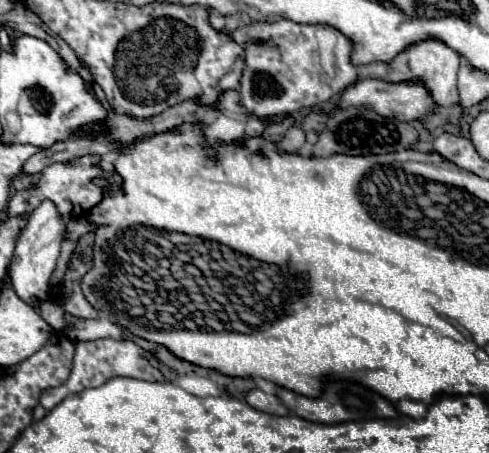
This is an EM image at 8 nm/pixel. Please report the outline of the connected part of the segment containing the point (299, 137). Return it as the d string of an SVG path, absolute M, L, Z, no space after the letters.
M291 126L287 130L287 134L283 136L283 140L277 144L277 150L283 154L295 154L295 152L301 152L303 150L303 144L305 144L305 132L299 128L299 126Z

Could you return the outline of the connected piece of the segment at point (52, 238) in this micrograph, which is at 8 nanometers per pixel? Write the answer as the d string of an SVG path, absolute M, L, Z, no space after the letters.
M43 200L31 214L21 230L21 236L15 244L15 254L11 260L11 282L21 300L27 304L37 304L49 298L49 278L55 270L59 258L59 248L65 238L65 222L51 200Z

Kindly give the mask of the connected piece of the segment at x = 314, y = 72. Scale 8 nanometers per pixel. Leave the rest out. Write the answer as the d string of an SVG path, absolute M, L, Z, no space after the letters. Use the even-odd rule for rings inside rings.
M281 20L275 24L241 24L233 32L229 32L231 40L245 50L245 68L239 94L241 106L247 110L247 114L261 120L275 116L293 116L301 108L311 108L327 102L357 80L357 68L349 62L349 40L341 34L333 50L331 70L335 70L335 74L329 76L325 72L327 68L321 66L317 48L317 30L319 26L301 26L289 20ZM251 38L259 38L261 44L249 44Z

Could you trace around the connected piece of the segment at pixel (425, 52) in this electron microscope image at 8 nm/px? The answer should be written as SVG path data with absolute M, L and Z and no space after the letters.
M419 42L417 46L411 46L409 50L401 52L389 66L387 66L387 82L399 84L399 82L421 82L433 102L439 108L449 108L453 104L459 104L457 94L457 70L459 70L459 54L455 50L449 50L443 42Z

